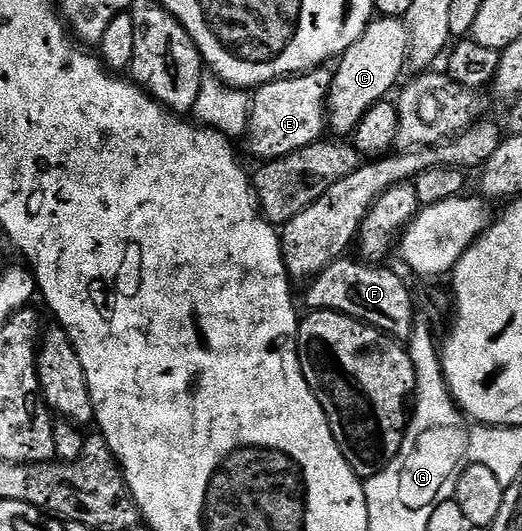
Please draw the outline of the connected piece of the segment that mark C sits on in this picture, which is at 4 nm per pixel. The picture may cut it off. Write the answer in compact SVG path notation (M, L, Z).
M383 16L373 17L369 22L366 32L350 44L350 48L345 54L340 55L334 66L334 75L332 87L328 93L328 117L326 126L329 131L332 130L336 136L350 136L358 128L362 116L366 114L371 106L385 101L392 89L397 89L401 81L400 72L406 68L408 60L408 27L398 18L385 18Z

